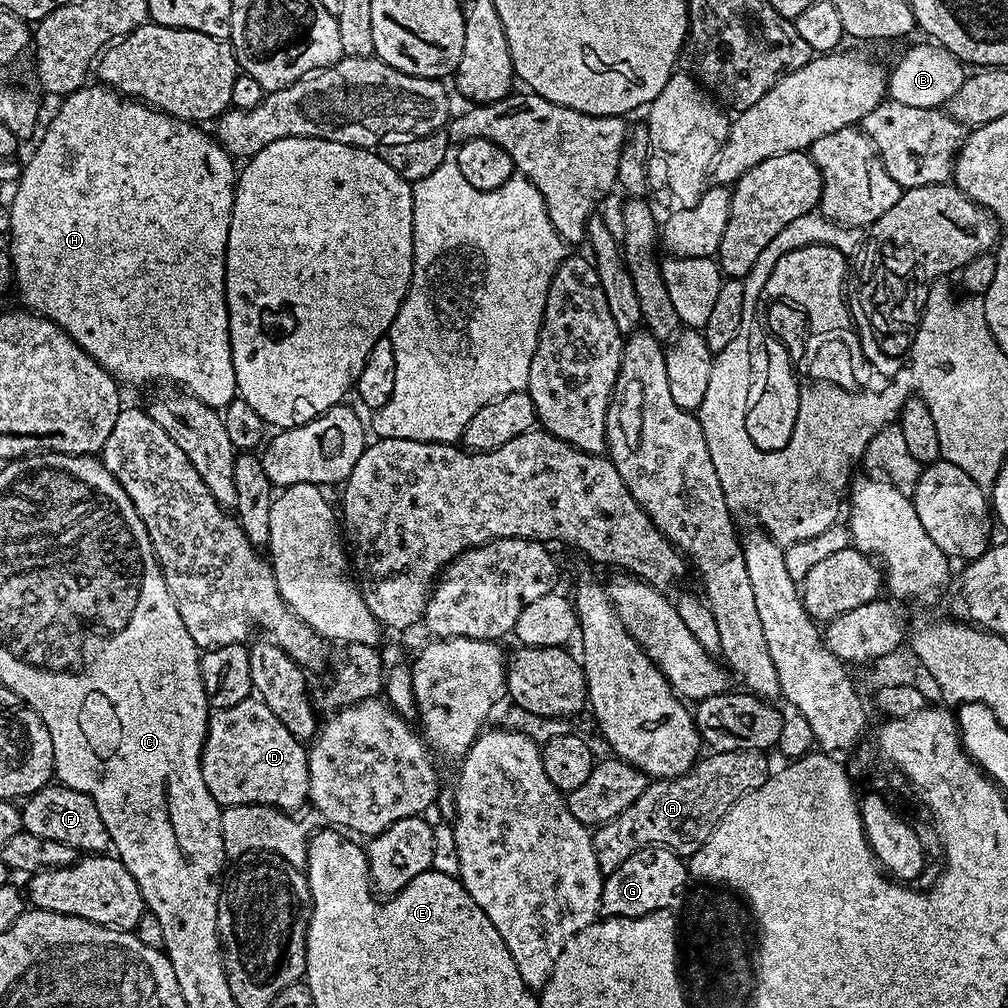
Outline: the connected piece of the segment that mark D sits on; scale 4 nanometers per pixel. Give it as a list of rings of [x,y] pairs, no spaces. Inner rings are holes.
[[[258,698],[243,700],[238,702],[238,706],[215,709],[209,715],[208,733],[204,739],[204,749],[200,755],[200,769],[202,770],[202,778],[206,778],[206,786],[210,790],[210,794],[214,794],[216,801],[224,808],[233,808],[239,804],[269,804],[272,808],[280,808],[283,812],[296,814],[299,813],[298,810],[303,804],[307,805],[309,803],[310,770],[308,769],[308,748],[297,740],[294,734],[290,734],[290,730],[286,730],[286,726],[282,726],[282,722],[278,718],[274,718],[274,710],[270,710],[270,706],[266,706],[266,702],[262,702]]]

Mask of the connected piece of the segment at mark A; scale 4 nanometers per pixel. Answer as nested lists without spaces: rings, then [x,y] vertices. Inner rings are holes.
[[[760,750],[712,752],[697,760],[685,776],[653,779],[646,790],[638,794],[638,802],[630,802],[618,818],[599,825],[592,832],[594,858],[598,858],[600,871],[607,874],[618,870],[626,858],[643,848],[666,847],[681,858],[690,858],[705,844],[710,834],[714,834],[730,806],[767,782],[770,769],[764,756],[767,755]]]

